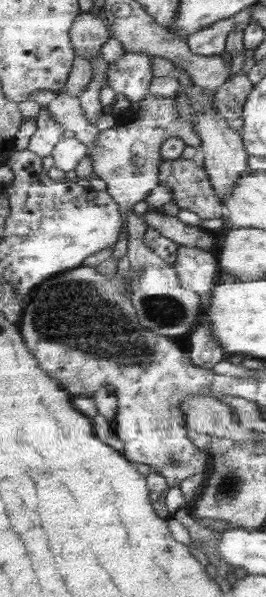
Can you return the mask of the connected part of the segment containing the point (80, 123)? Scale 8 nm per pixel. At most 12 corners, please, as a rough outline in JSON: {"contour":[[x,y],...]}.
{"contour":[[64,90],[46,109],[89,148],[100,130],[86,118],[80,97]]}

